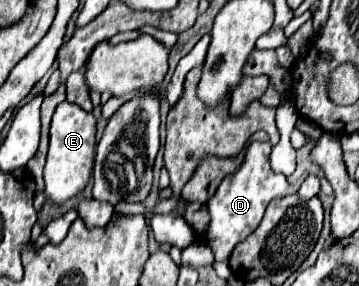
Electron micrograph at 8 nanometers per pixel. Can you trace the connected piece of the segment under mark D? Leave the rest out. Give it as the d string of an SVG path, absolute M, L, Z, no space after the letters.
M253 141L245 151L245 159L243 159L241 167L235 173L227 175L219 183L215 193L207 199L207 211L209 211L211 219L209 219L209 225L205 229L205 243L211 247L211 251L215 255L215 261L217 259L227 259L231 255L231 251L235 249L235 245L245 241L259 227L259 223L263 219L263 213L265 213L267 205L273 199L287 197L287 195L295 193L301 183L308 177L305 173L298 183L289 185L285 175L279 175L279 173L271 171L269 153L271 153L271 143Z

